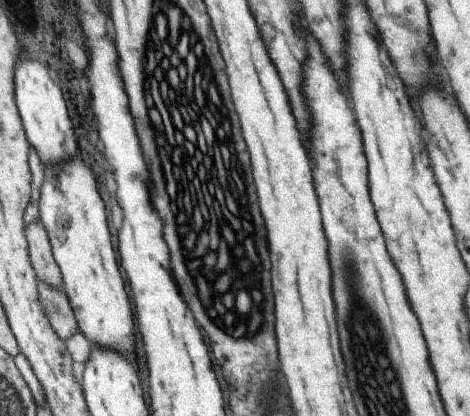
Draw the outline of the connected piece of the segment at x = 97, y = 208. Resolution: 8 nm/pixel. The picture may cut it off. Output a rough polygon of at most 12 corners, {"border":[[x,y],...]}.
{"border":[[44,167],[38,219],[78,330],[135,346],[93,174]]}

